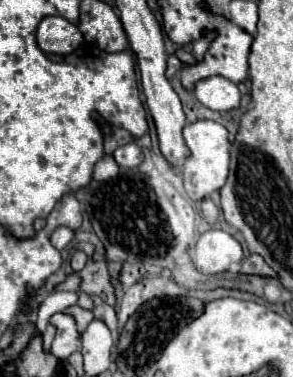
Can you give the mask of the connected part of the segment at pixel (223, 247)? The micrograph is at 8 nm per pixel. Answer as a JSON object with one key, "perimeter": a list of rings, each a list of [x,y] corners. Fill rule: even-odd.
{"perimeter":[[[211,228],[197,240],[195,268],[203,274],[227,272],[231,264],[243,260],[241,244],[225,230]]]}

